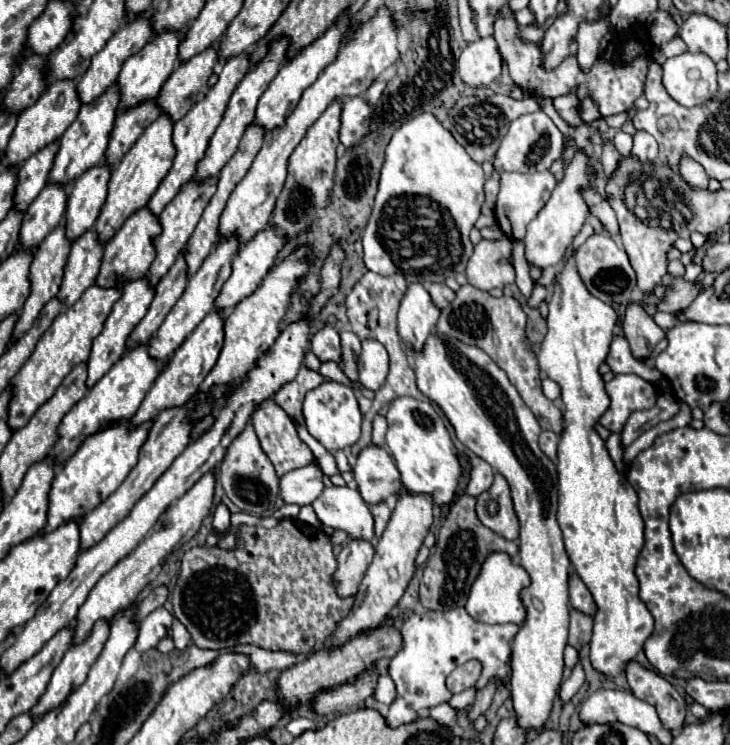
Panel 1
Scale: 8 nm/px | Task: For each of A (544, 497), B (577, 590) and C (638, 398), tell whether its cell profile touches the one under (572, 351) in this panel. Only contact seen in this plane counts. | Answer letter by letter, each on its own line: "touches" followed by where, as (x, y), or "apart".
A: touches (557, 518)
B: touches (587, 589)
C: touches (609, 401)

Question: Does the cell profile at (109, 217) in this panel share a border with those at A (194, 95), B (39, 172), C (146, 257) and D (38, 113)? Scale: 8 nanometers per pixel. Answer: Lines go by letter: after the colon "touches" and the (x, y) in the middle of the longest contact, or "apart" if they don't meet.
A: touches (169, 115)
B: apart
C: touches (124, 221)
D: apart

